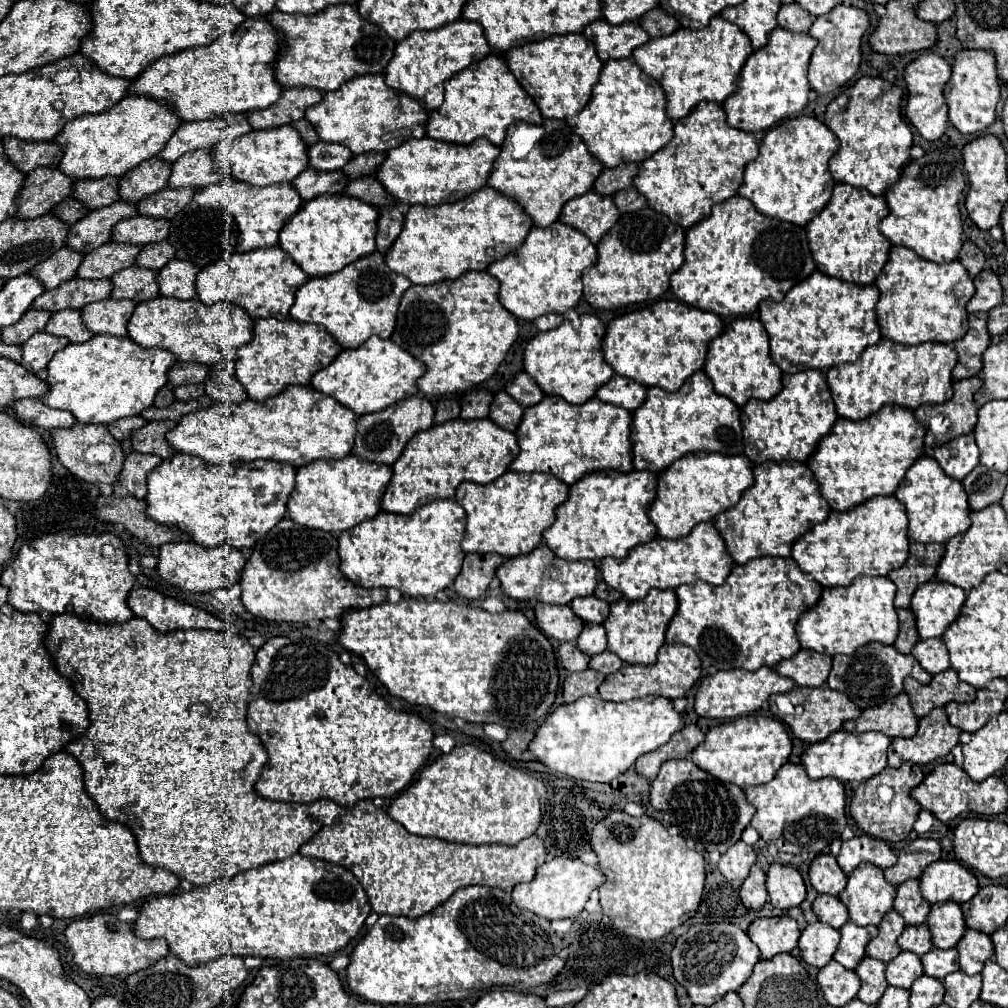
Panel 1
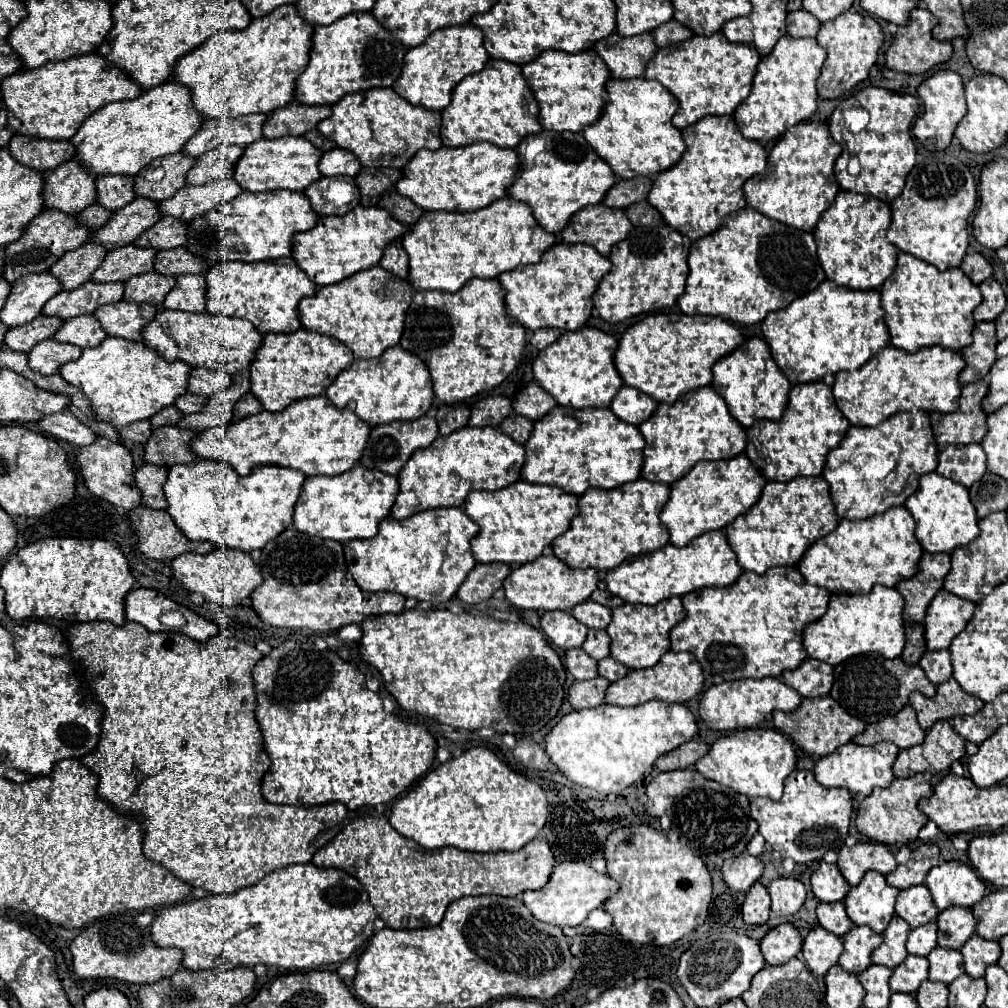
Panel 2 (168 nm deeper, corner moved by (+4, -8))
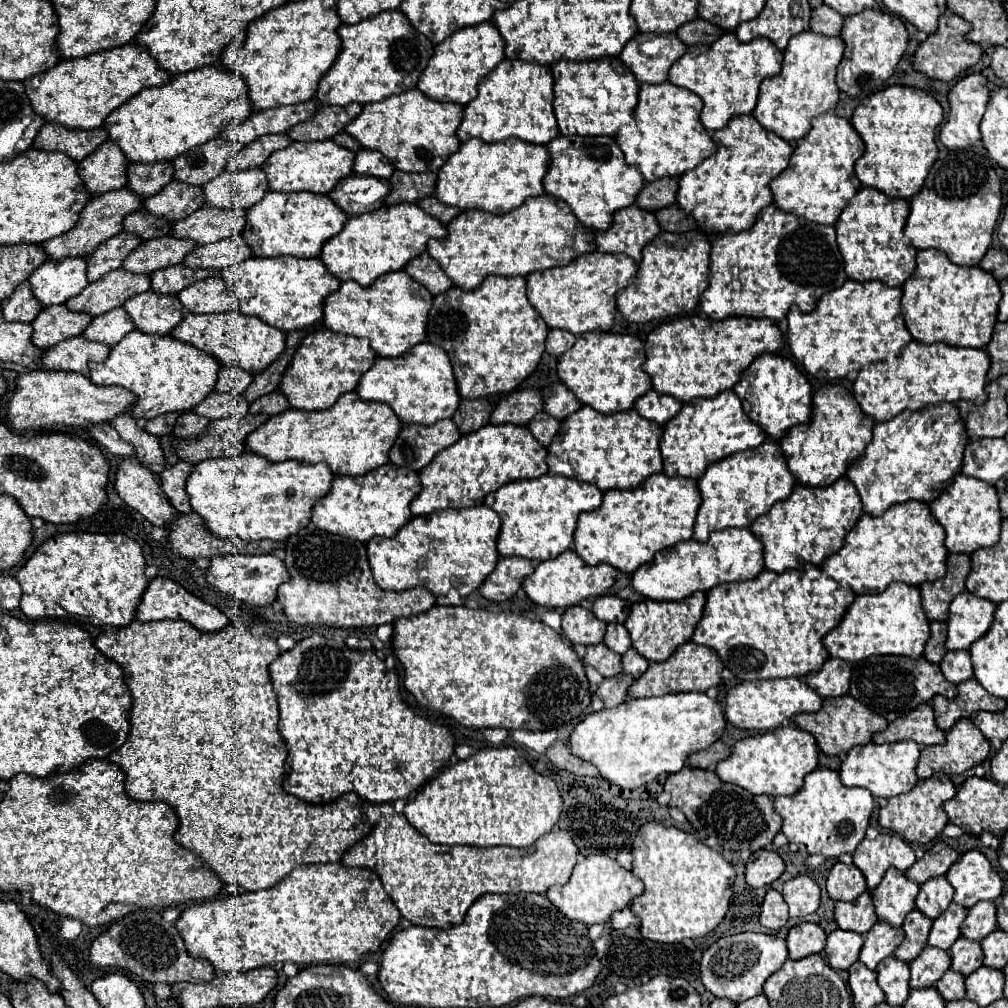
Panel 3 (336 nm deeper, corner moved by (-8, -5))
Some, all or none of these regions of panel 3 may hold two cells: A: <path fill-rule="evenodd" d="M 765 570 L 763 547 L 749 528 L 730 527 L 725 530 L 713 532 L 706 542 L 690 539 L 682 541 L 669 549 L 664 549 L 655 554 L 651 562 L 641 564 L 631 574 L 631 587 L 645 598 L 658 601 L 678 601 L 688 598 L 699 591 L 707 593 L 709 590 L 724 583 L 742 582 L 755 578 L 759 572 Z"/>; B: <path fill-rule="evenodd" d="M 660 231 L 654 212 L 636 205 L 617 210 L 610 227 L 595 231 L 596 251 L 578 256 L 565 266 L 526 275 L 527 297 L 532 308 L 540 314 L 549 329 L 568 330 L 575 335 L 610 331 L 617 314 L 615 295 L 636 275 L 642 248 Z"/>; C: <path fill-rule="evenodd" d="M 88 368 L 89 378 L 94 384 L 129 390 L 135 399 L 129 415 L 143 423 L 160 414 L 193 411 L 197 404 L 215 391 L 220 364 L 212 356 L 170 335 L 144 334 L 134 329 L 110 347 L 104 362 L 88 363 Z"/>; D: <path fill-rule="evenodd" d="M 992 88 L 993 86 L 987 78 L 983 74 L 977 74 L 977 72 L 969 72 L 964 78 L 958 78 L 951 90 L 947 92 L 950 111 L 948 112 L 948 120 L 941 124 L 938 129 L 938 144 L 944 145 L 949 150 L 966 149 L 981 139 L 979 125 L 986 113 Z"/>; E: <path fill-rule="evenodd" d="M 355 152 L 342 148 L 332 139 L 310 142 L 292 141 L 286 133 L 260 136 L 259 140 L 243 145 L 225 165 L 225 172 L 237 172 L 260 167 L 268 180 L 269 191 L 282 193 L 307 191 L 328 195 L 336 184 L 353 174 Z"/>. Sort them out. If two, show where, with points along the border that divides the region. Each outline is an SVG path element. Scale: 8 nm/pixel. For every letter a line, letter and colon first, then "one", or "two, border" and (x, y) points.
A: one
B: two, border (596, 251), (625, 253), (636, 263)
C: one
D: one
E: two, border (292, 143), (274, 151), (258, 166)

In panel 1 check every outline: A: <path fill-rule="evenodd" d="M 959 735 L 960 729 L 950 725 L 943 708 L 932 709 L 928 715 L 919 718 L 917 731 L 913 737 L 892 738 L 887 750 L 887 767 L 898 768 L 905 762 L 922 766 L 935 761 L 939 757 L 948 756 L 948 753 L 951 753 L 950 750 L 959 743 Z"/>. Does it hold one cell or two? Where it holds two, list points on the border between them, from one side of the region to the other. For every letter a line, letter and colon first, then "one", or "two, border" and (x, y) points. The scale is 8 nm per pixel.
A: one

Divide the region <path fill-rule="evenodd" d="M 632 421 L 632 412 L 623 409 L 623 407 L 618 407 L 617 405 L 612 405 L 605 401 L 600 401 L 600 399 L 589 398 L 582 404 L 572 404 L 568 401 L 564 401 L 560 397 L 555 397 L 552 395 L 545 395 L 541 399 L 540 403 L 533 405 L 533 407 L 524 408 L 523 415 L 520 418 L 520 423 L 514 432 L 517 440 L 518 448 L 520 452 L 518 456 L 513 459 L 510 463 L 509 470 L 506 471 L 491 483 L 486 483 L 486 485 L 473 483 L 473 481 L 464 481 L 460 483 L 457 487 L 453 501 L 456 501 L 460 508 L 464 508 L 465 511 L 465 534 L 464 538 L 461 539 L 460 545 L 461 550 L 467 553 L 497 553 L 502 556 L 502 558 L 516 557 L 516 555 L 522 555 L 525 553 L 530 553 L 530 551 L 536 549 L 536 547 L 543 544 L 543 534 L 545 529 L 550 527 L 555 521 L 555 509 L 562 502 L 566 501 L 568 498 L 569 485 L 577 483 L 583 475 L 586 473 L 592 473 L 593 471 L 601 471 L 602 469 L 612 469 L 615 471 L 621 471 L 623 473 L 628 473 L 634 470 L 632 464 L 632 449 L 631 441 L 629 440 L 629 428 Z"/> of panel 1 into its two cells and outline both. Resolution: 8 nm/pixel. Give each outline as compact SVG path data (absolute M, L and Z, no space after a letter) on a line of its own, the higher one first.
M545 395L540 403L524 408L514 432L520 452L510 463L509 471L550 473L566 486L593 471L633 471L629 440L631 421L632 412L600 399L589 398L582 404L572 404L560 397Z
M506 471L486 485L464 481L453 501L465 511L465 534L461 550L467 553L497 553L502 558L530 553L543 544L545 529L555 521L555 509L568 498L569 486L550 473Z

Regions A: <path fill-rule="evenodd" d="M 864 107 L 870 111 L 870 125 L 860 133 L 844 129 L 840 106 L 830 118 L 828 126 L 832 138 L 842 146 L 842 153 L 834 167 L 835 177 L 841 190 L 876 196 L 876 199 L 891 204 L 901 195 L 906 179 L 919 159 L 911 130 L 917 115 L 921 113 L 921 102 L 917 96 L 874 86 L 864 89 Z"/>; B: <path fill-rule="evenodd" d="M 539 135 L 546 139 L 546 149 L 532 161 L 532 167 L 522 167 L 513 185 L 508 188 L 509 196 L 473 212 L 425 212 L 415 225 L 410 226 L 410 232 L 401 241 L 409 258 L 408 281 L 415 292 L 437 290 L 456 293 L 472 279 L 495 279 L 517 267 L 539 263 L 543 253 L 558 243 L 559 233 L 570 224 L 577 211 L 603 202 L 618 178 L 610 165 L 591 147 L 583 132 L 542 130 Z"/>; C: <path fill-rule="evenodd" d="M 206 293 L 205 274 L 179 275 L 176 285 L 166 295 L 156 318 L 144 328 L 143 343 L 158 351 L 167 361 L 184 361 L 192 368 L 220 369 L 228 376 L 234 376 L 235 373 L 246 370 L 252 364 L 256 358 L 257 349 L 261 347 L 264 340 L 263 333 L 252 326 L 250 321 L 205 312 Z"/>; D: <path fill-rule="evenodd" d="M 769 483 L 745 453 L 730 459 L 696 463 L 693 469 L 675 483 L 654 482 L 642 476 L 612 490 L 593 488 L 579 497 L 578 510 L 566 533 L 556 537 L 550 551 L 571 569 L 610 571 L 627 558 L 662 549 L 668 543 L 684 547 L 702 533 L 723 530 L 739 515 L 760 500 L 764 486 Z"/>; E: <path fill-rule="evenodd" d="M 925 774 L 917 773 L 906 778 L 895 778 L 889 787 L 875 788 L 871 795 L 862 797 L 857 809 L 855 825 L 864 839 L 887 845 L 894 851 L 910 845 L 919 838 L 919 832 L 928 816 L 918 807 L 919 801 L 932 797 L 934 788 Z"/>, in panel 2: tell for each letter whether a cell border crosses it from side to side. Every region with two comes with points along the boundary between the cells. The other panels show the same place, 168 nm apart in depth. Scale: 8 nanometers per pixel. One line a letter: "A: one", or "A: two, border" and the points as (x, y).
A: one
B: two, border (509, 196), (525, 202), (531, 209), (535, 220), (549, 232), (557, 235)
C: two, border (161, 308), (183, 310), (204, 312)
D: two, border (671, 484), (669, 497), (659, 514), (661, 523), (669, 533), (670, 542)
E: one

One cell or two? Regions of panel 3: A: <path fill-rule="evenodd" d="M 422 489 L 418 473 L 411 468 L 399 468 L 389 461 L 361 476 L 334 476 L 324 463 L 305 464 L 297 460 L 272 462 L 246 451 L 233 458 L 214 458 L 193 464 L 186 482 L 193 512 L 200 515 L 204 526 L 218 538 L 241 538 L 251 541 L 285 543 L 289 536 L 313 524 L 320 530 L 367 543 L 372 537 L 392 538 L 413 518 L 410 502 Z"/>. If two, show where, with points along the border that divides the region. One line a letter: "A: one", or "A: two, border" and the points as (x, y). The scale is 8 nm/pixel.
A: two, border (335, 477), (331, 480), (329, 489), (310, 508), (311, 523)

